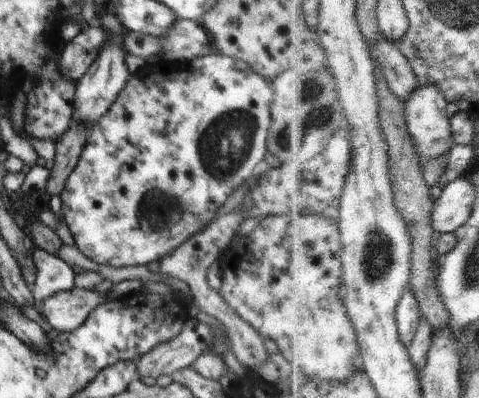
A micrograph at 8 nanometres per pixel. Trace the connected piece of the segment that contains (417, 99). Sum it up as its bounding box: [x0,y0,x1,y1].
[406,85,455,186]

